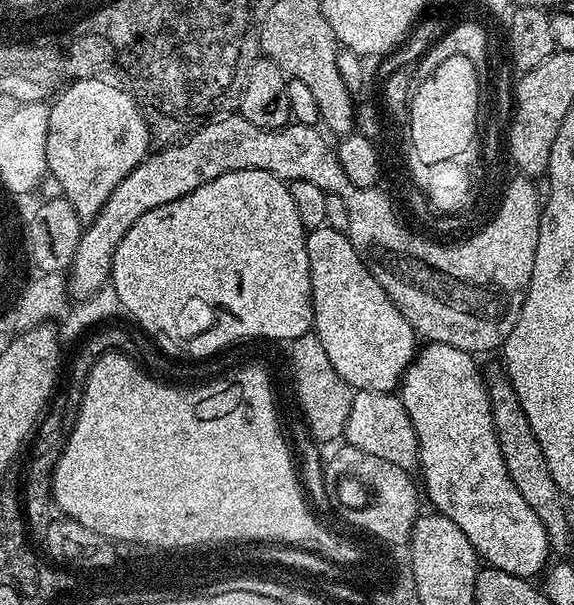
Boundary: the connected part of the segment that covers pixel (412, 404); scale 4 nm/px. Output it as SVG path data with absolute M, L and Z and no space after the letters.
M430 342L421 345L411 366L400 379L398 397L402 400L418 436L418 470L419 473L424 473L423 489L426 491L427 501L429 498L436 505L433 506L435 513L444 514L454 520L454 524L458 524L458 528L466 532L466 540L470 540L477 555L483 561L485 558L488 561L485 563L491 569L532 580L536 573L539 575L545 569L543 566L547 564L548 556L550 557L546 528L530 505L523 500L521 492L518 492L514 481L507 474L496 439L491 400L488 398L489 387L485 379L480 379L476 362L473 355L462 352L462 348L450 348L450 344Z

